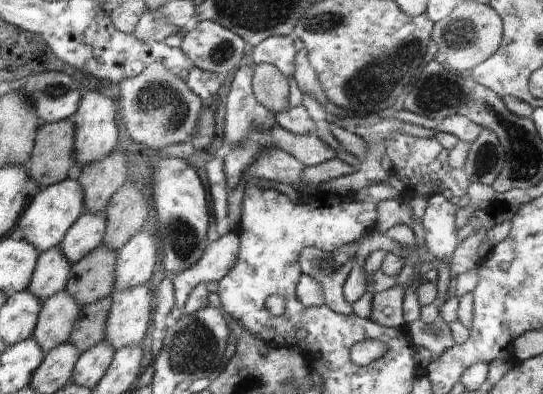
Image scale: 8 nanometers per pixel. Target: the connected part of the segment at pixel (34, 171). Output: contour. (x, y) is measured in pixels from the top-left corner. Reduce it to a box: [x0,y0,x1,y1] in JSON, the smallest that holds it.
[24,119,76,190]

